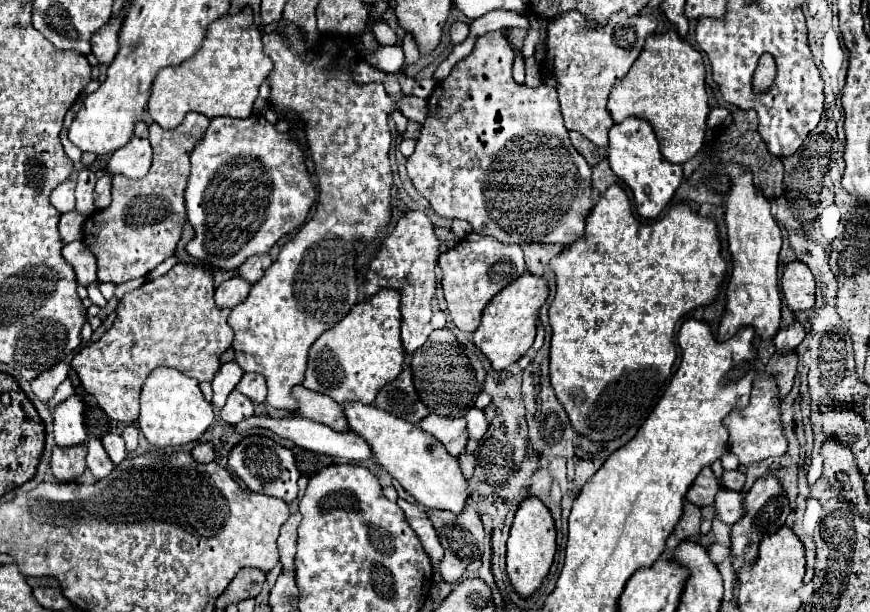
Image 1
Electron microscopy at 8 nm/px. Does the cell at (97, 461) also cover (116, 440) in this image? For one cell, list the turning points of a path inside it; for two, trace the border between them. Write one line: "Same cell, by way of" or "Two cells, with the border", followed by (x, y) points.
Two cells, with the border (101, 439), (104, 449), (106, 450), (107, 456), (110, 457), (112, 463), (115, 466)

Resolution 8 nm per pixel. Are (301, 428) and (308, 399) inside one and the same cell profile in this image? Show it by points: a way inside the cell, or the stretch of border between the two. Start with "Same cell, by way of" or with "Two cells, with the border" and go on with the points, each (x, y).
Two cells, with the border (295, 414), (311, 419), (312, 421), (317, 421), (318, 423), (323, 423), (324, 425), (330, 427), (330, 429), (334, 429), (334, 431), (349, 430)

